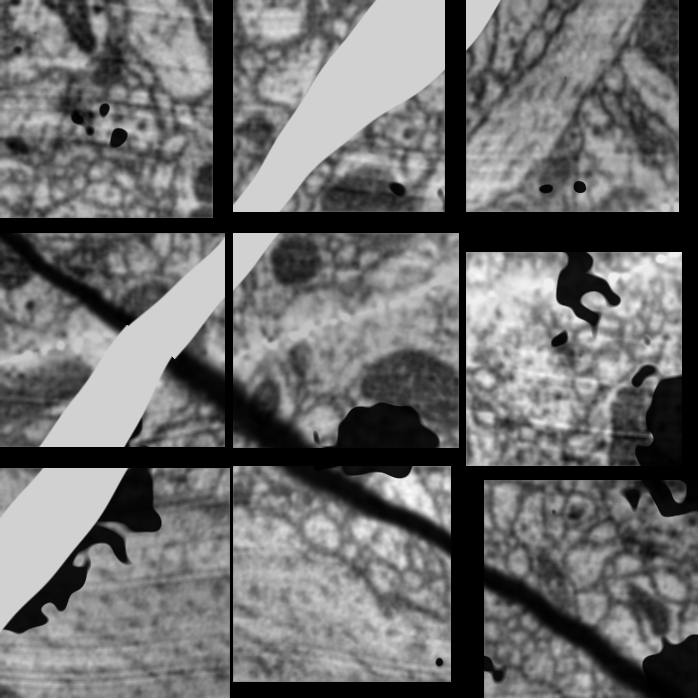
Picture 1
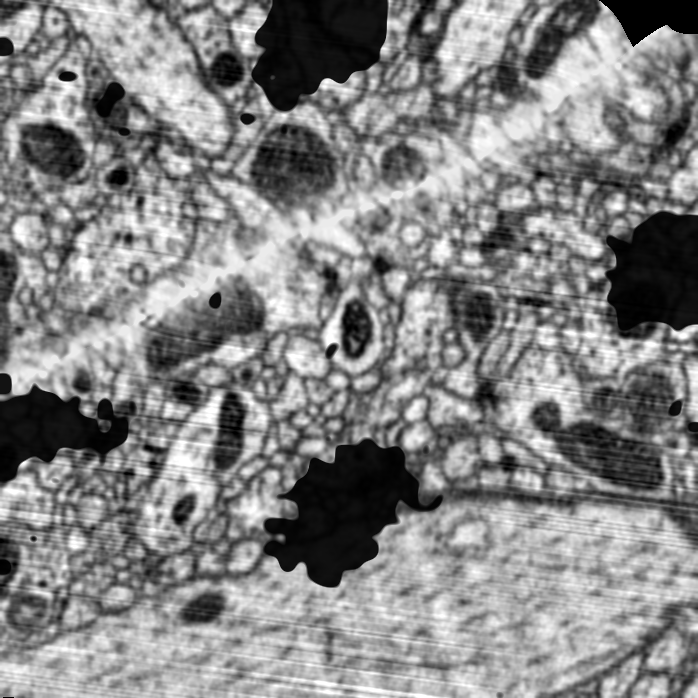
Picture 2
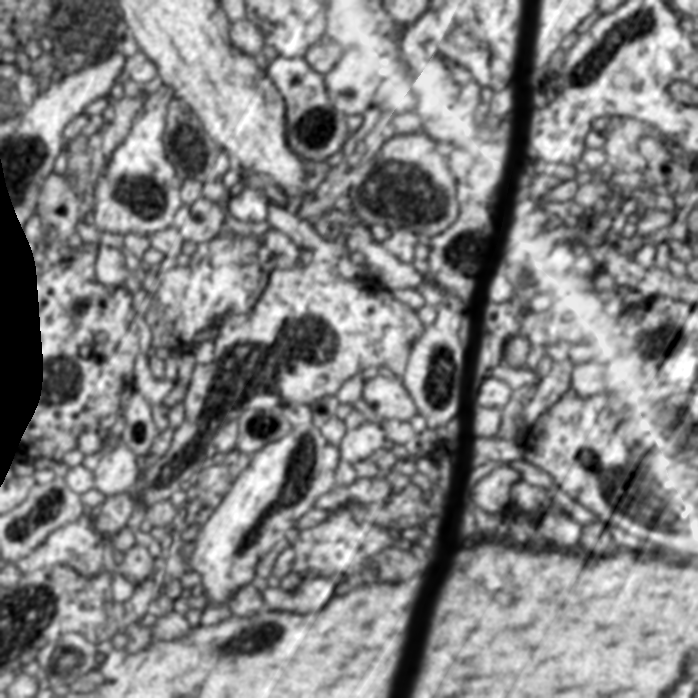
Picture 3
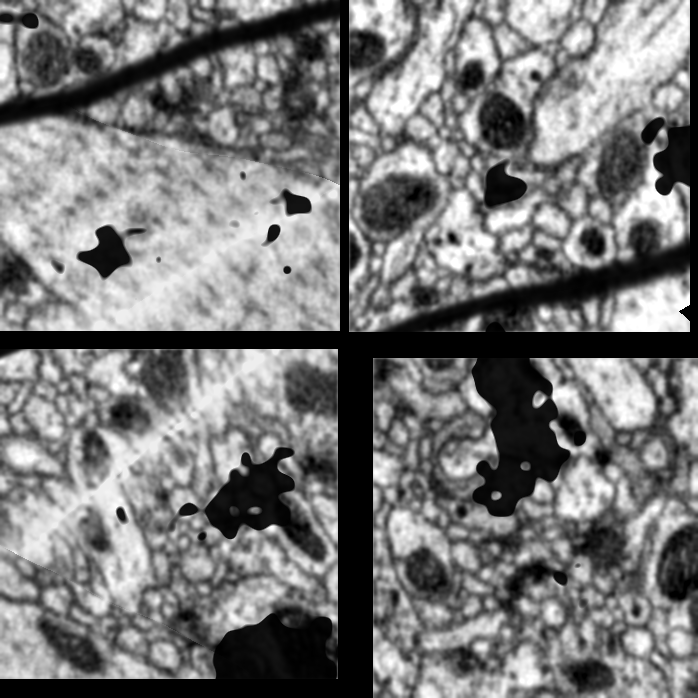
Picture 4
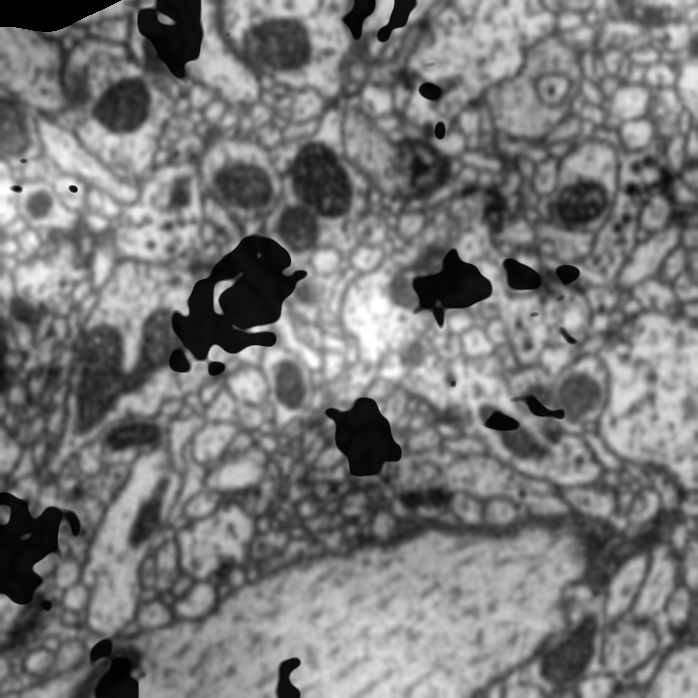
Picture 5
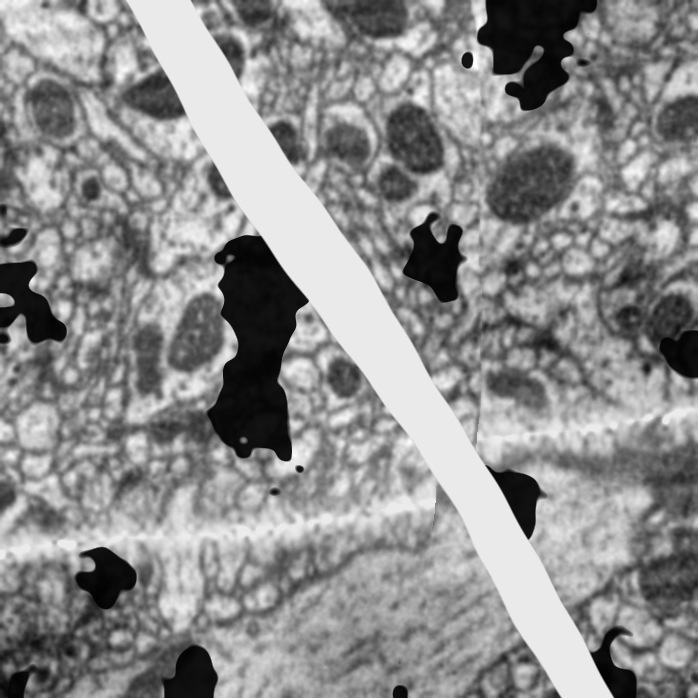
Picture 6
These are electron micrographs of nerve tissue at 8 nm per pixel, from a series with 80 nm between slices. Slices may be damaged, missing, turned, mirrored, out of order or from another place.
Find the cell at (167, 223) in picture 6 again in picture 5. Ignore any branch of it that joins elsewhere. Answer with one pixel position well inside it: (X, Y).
(170, 218)

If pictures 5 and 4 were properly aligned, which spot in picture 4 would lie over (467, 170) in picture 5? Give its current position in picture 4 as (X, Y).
(542, 548)

